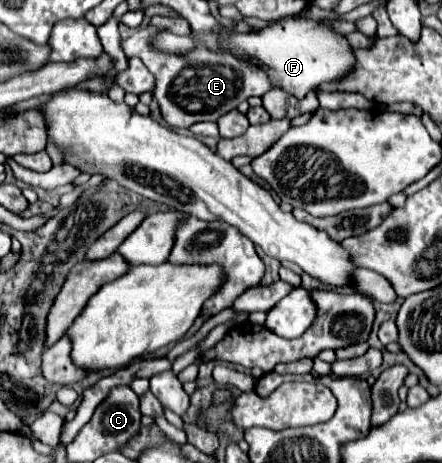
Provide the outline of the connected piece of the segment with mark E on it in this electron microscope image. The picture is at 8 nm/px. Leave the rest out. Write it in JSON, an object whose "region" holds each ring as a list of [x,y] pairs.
{"region":[[[155,16],[151,20],[149,28],[139,30],[131,38],[123,40],[121,46],[125,48],[125,54],[129,58],[131,56],[141,58],[143,64],[149,68],[149,72],[155,76],[153,96],[157,98],[157,102],[161,106],[163,120],[171,128],[189,128],[191,124],[205,122],[205,120],[217,122],[217,118],[235,110],[247,98],[263,96],[271,88],[267,76],[261,70],[245,66],[229,54],[215,54],[215,52],[209,52],[205,48],[197,48],[197,50],[189,52],[187,56],[173,56],[173,54],[155,52],[149,42],[163,28],[167,28],[175,34],[189,34],[187,20],[183,20],[183,18],[173,20],[173,18]]]}

